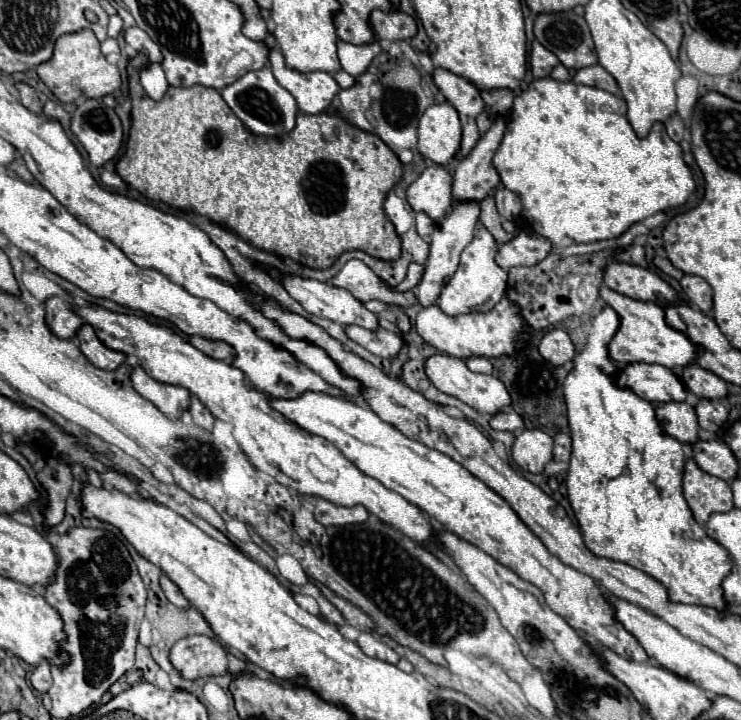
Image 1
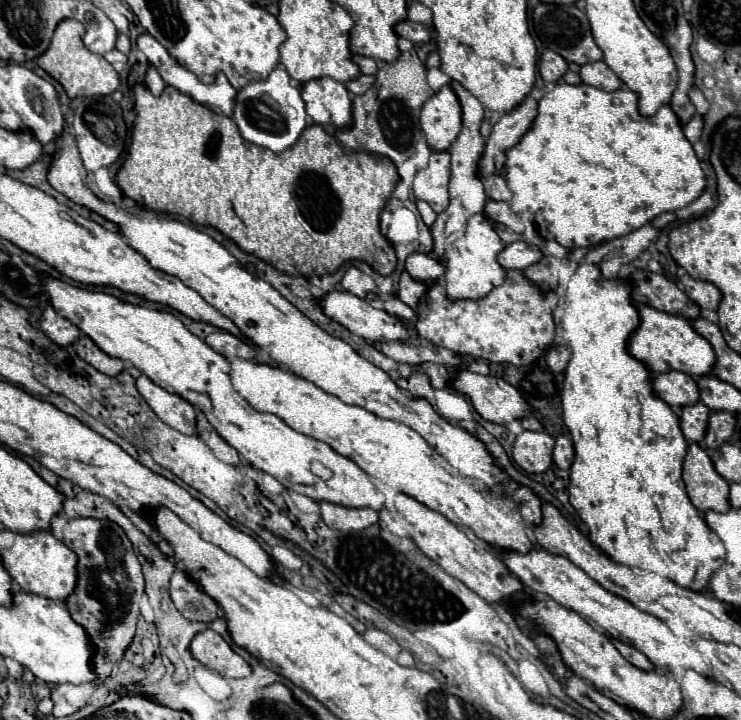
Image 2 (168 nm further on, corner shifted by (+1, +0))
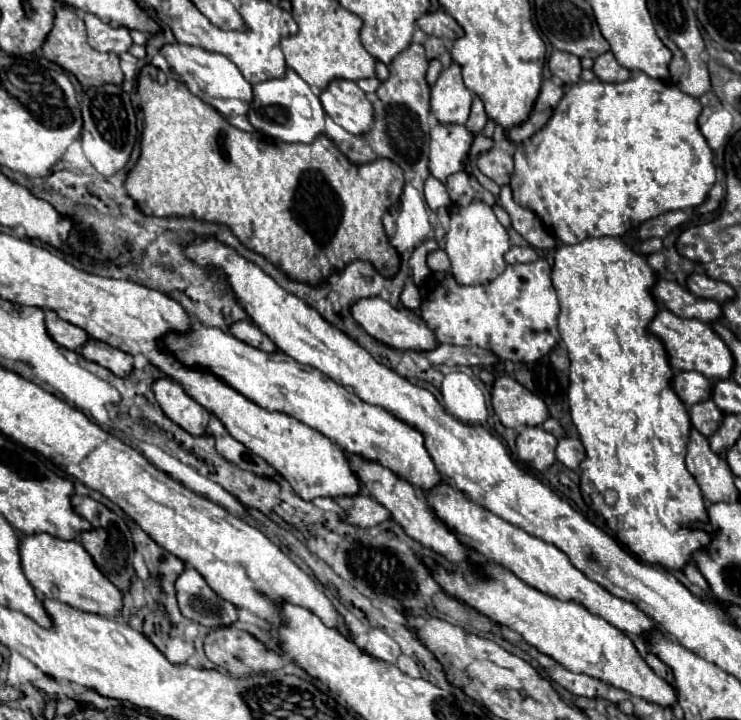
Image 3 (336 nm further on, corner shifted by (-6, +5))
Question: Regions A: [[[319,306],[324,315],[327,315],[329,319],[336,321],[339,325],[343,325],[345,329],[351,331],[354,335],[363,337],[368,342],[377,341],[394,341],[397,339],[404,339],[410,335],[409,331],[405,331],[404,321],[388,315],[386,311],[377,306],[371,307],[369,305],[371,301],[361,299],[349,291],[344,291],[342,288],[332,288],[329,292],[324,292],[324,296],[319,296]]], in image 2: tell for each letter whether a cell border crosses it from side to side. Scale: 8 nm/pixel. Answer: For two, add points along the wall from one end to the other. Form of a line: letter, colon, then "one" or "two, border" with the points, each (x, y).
A: one

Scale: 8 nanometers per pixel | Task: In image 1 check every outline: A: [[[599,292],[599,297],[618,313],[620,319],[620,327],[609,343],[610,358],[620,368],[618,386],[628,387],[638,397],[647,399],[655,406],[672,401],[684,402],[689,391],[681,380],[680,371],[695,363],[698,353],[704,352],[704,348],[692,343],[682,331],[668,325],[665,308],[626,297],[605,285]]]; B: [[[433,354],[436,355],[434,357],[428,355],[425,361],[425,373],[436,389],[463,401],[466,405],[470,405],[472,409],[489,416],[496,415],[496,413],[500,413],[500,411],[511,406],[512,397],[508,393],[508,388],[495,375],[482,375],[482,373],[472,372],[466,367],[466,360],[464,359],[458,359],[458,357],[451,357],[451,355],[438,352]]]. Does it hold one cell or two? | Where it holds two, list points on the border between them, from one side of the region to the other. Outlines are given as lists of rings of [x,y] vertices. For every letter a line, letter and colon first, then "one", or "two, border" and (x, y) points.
A: two, border (620, 369), (631, 362), (645, 362), (662, 364), (673, 369), (676, 368), (679, 371)
B: one

